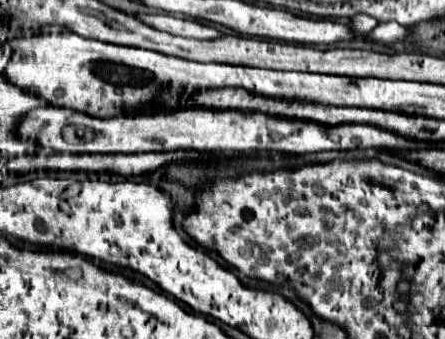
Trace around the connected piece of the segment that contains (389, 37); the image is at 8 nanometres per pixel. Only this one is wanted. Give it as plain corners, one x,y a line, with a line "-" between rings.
379,22
367,40
381,40
385,44
399,42
409,36
409,30
397,22

